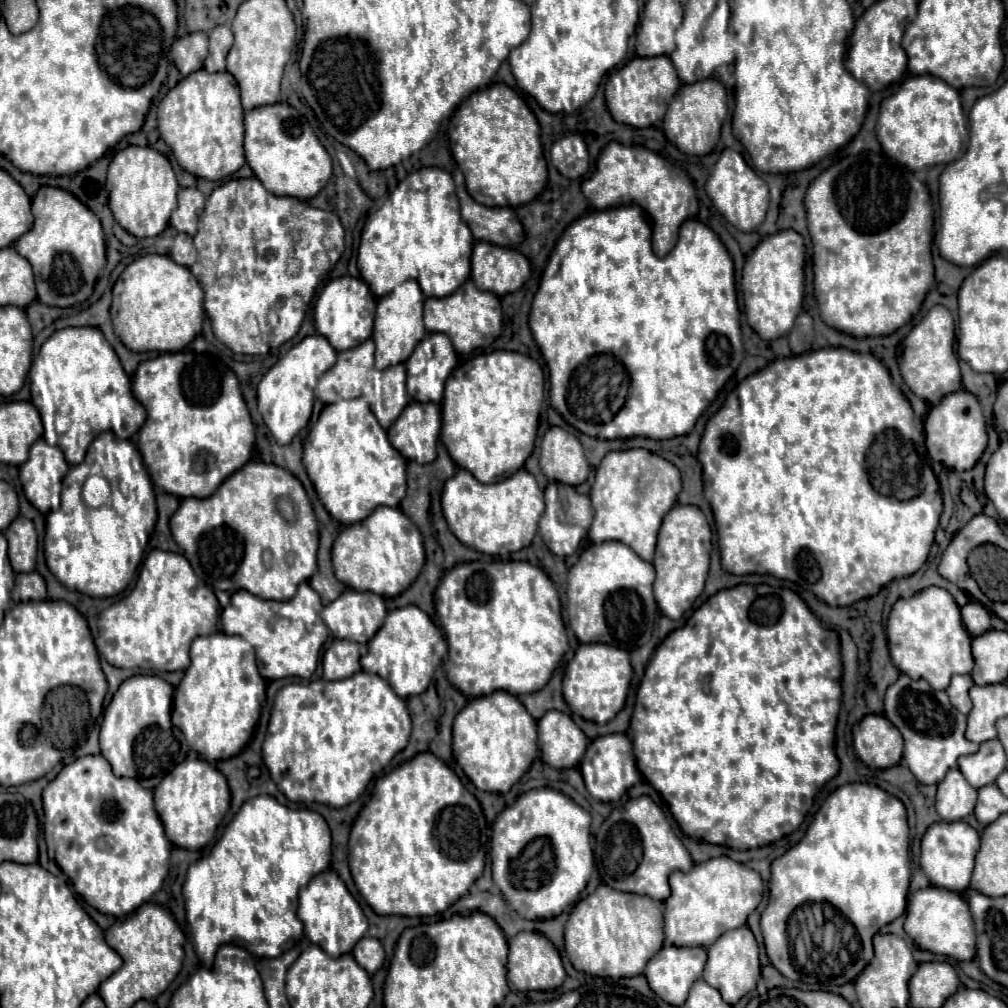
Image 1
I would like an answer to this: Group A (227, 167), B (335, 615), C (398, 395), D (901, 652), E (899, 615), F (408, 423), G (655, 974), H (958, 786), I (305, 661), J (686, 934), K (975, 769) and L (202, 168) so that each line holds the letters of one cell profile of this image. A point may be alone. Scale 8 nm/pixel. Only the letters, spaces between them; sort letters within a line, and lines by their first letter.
A L
B
C
D E
F
G
H
I
J
K

